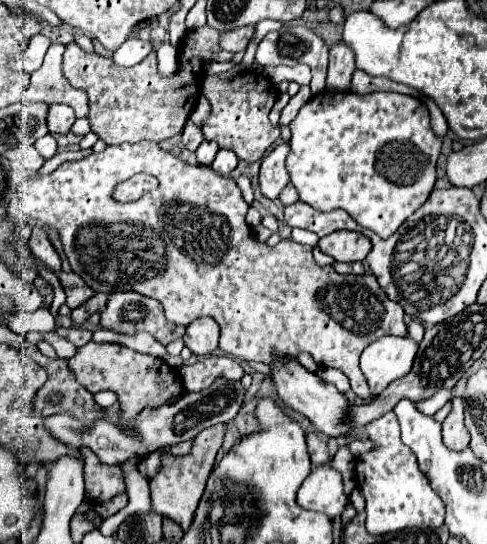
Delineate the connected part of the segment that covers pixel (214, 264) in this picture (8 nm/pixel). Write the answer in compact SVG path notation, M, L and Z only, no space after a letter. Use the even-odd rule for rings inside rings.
M138 141L134 145L130 143L122 143L122 145L116 145L116 147L106 147L104 151L96 153L96 155L88 155L86 159L80 159L80 161L66 161L62 163L56 171L48 173L48 175L38 175L34 177L26 191L22 193L24 197L18 199L18 203L22 205L22 213L34 221L40 221L42 225L46 227L54 227L58 233L60 233L60 239L62 239L62 245L64 245L64 251L66 251L66 257L70 261L70 267L74 273L78 273L94 291L104 291L104 293L116 293L116 291L136 291L140 295L146 295L146 297L152 297L152 299L158 299L162 305L164 305L164 311L166 311L166 317L176 323L176 325L190 325L194 319L202 317L202 315L210 315L212 319L216 319L216 323L220 325L220 345L218 349L222 353L228 353L228 355L234 355L242 361L260 361L260 363L266 363L266 365L272 365L272 361L284 357L284 359L296 359L298 353L306 351L314 357L316 365L318 367L332 367L332 369L340 369L348 379L350 379L350 385L352 385L352 391L366 399L368 397L368 383L358 367L358 359L362 355L362 351L374 343L376 339L384 337L384 335L398 335L398 337L406 337L408 335L408 327L404 323L404 309L400 307L400 303L396 301L390 301L388 295L384 293L384 289L378 285L376 277L374 275L338 275L332 267L320 267L314 257L312 257L312 247L308 245L298 245L298 243L292 243L292 239L284 239L282 245L276 245L276 247L268 247L266 243L260 243L256 241L256 237L252 235L252 229L246 225L244 217L246 217L246 211L248 211L248 203L242 199L242 193L240 189L236 187L234 179L228 179L228 177L220 177L218 173L214 173L210 167L204 167L204 165L198 165L198 167L192 167L184 161L180 161L178 157L174 157L172 153L166 153L162 151L156 143L152 141ZM136 173L148 173L148 175L154 175L158 179L158 187L154 191L148 191L144 193L138 201L132 201L132 203L116 203L112 199L112 187L116 187L118 181L124 181L122 177L132 177Z

